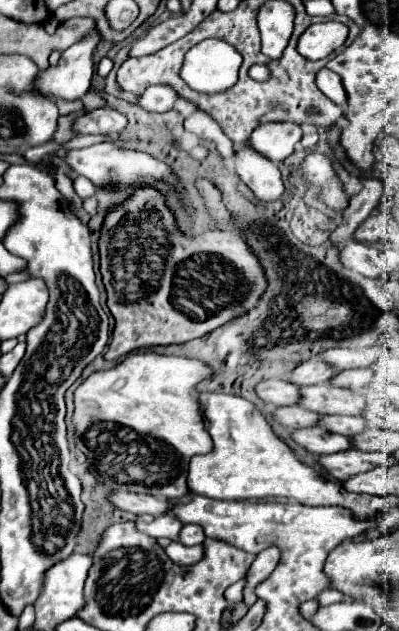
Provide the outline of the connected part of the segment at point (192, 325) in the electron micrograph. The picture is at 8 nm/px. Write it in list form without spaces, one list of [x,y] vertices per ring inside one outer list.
[[[139,188],[123,206],[119,208],[111,208],[111,212],[107,214],[105,218],[105,224],[101,228],[101,238],[99,238],[99,254],[101,254],[101,274],[103,274],[103,284],[105,284],[105,290],[107,290],[107,306],[115,318],[115,328],[113,328],[113,334],[111,334],[111,344],[109,344],[109,350],[103,354],[105,360],[117,360],[133,350],[139,350],[139,348],[151,348],[151,346],[169,346],[169,344],[183,344],[183,342],[189,342],[189,340],[195,340],[195,338],[201,338],[205,336],[207,332],[219,328],[221,324],[229,322],[231,318],[235,316],[241,316],[245,314],[247,310],[251,310],[253,306],[257,306],[259,302],[259,296],[263,294],[267,282],[265,282],[265,276],[263,276],[263,270],[261,270],[261,264],[257,262],[257,258],[253,256],[253,252],[249,250],[249,246],[245,244],[245,240],[239,236],[237,230],[209,230],[201,236],[195,236],[195,238],[185,238],[177,226],[175,226],[175,218],[173,214],[167,210],[163,198],[159,192],[155,192],[153,188]]]

